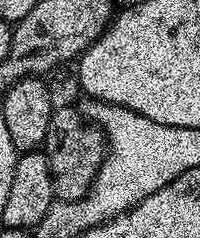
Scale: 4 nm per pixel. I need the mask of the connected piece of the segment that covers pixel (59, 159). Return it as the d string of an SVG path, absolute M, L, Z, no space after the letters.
M69 105L54 108L47 126L43 152L53 180L53 195L59 201L78 201L92 187L101 164L105 161L107 146L105 134L83 116L80 108Z

